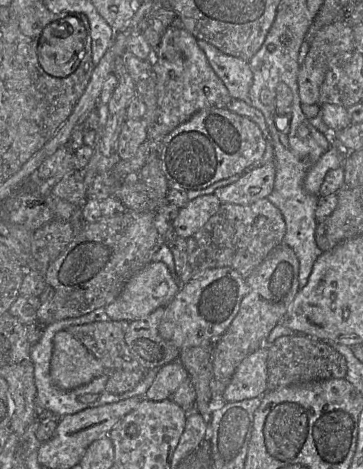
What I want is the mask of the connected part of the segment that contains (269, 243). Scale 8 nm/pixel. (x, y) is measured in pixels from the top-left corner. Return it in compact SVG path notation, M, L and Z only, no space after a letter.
M268 198L260 199L250 205L221 203L217 213L200 230L187 238L187 263L179 276L180 282L186 284L207 269L221 267L235 269L244 279L247 279L255 268L282 243L285 232L286 224L283 215Z

